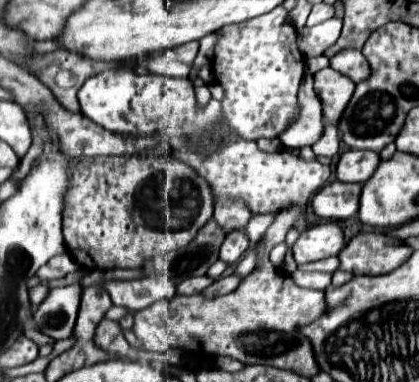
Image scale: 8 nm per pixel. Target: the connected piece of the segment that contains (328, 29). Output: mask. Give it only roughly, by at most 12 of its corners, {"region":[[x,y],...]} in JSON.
{"region":[[333,17],[297,35],[306,57],[324,54],[341,33],[341,19]]}

